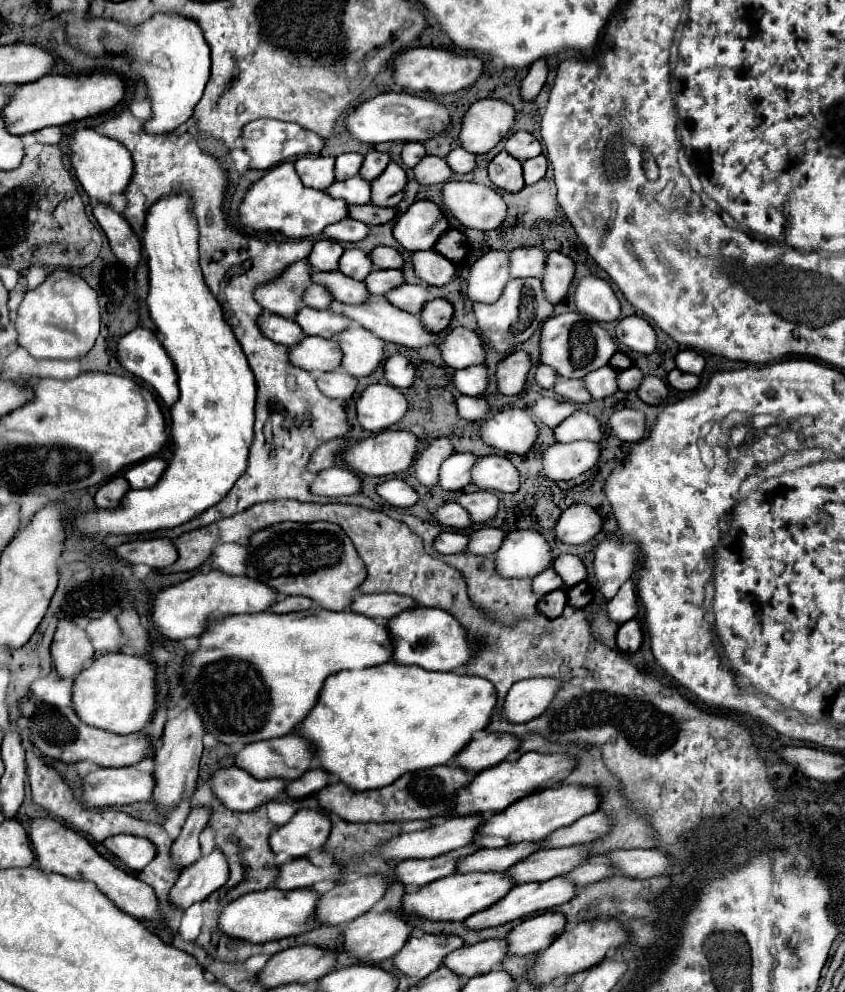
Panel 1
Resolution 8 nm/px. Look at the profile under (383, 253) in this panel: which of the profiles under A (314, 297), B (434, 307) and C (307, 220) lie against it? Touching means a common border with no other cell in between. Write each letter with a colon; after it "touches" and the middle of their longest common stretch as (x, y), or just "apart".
A: apart
B: apart
C: apart

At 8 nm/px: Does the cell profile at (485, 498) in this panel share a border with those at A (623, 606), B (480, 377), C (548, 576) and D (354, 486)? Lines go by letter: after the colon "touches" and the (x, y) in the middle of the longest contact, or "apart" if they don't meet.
A: apart
B: apart
C: apart
D: apart

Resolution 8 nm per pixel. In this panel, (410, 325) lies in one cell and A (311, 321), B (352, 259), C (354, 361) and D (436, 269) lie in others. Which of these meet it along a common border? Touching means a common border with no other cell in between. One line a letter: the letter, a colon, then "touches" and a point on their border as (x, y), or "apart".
A: touches (342, 314)
B: apart
C: touches (370, 332)
D: apart

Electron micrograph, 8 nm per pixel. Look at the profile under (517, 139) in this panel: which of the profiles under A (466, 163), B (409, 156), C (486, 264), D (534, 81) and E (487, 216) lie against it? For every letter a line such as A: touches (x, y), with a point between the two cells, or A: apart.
A: apart
B: apart
C: apart
D: apart
E: apart

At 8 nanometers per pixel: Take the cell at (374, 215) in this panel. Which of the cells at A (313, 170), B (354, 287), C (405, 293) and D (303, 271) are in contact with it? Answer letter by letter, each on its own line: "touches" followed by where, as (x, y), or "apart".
A: apart
B: apart
C: apart
D: apart

